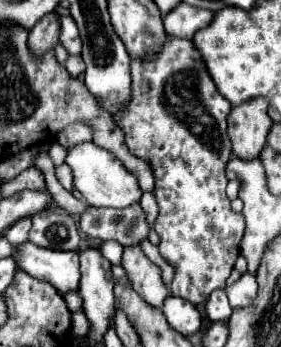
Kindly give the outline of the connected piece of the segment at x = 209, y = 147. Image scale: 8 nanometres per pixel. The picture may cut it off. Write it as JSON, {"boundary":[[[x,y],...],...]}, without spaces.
{"boundary":[[[166,37],[160,53],[150,59],[134,59],[130,65],[132,87],[130,103],[124,113],[112,115],[114,123],[124,131],[124,143],[128,151],[150,163],[154,173],[154,197],[160,207],[160,215],[154,223],[154,231],[160,235],[160,255],[174,267],[174,281],[170,285],[172,295],[188,299],[194,305],[206,303],[208,295],[226,287],[226,279],[234,269],[240,253],[238,245],[243,238],[245,221],[241,213],[230,209],[226,197],[226,163],[232,157],[232,143],[226,133],[228,115],[232,105],[218,93],[214,81],[206,73],[198,51],[190,39]]]}

